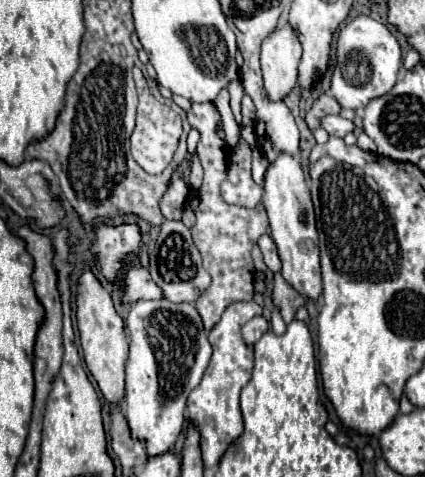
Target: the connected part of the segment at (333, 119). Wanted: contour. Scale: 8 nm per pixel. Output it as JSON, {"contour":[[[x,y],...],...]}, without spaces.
{"contour":[[[328,115],[322,119],[322,127],[328,131],[328,135],[334,135],[334,137],[344,137],[346,133],[354,133],[356,131],[356,125],[354,121],[348,121],[340,115]]]}

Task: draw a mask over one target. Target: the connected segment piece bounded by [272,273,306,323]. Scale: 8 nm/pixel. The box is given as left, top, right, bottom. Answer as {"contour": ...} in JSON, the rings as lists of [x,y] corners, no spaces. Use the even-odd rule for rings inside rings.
{"contour":[[[276,273],[276,275],[274,275],[274,289],[272,289],[272,303],[274,303],[274,307],[280,311],[284,323],[290,323],[290,321],[294,319],[296,311],[298,311],[300,307],[304,307],[306,299],[304,299],[300,293],[296,293],[296,291],[282,279],[280,273]]]}

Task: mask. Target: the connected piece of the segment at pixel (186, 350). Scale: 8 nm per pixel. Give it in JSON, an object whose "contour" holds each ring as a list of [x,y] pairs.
{"contour":[[[168,299],[138,301],[130,309],[126,325],[130,331],[124,401],[126,419],[132,437],[146,445],[148,457],[158,457],[174,447],[182,431],[188,395],[200,383],[212,347],[192,303],[172,303]]]}

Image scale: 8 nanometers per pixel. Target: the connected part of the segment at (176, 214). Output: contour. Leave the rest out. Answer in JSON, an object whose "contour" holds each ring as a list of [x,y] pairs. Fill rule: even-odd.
{"contour":[[[176,175],[176,177],[170,181],[170,187],[168,187],[166,195],[162,197],[162,203],[160,203],[162,215],[164,215],[166,219],[180,221],[182,209],[184,209],[184,203],[186,203],[186,197],[188,197],[188,187],[186,187],[186,183],[182,181],[182,177]]]}

